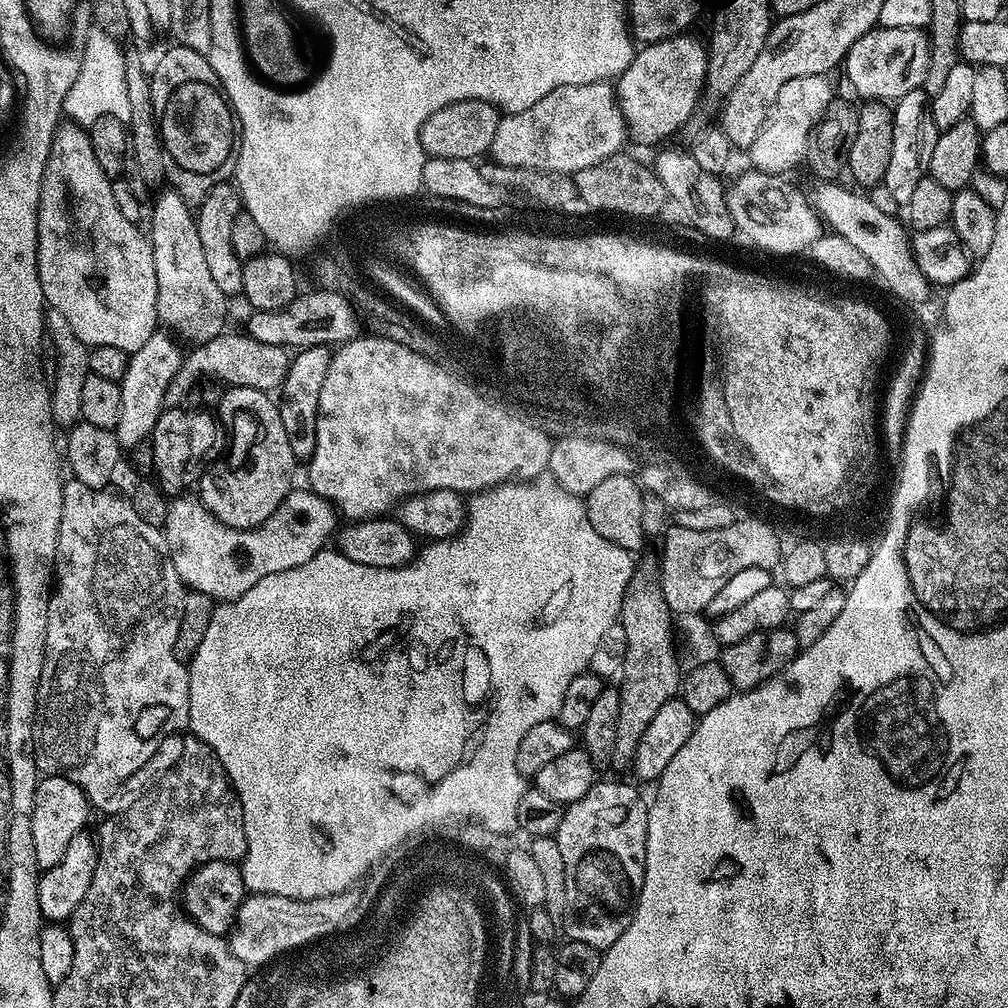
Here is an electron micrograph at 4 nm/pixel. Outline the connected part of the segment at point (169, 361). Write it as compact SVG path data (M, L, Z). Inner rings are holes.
M163 334L152 336L128 358L128 372L120 385L122 406L114 429L121 449L131 450L145 443L152 435L152 428L162 411L163 394L179 370L182 352L179 352Z

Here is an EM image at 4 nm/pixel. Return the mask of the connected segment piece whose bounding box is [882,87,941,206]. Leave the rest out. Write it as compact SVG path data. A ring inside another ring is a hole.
M923 87L915 88L901 100L895 101L892 125L894 146L890 150L890 166L886 166L882 186L897 200L897 205L903 206L910 202L910 194L914 194L918 182L928 175L930 154L934 154L934 146L941 133L932 117L932 101Z

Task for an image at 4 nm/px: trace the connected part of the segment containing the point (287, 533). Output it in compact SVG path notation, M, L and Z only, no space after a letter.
M296 490L289 491L288 495L284 497L284 501L278 506L278 510L274 510L274 514L270 514L270 518L266 518L266 522L259 524L257 528L231 528L226 526L214 515L212 509L208 507L207 503L196 500L180 500L184 498L176 498L176 500L167 505L164 513L164 522L162 531L164 534L164 542L168 545L168 555L172 558L172 565L174 570L180 575L180 581L184 583L191 591L200 592L203 596L209 596L214 602L231 602L242 598L242 594L246 594L246 590L250 590L250 586L262 582L262 578L266 578L270 574L278 574L282 570L290 570L294 566L302 566L310 558L314 558L325 547L324 544L329 543L330 537L337 531L338 523L336 524L337 509L333 507L329 501L325 500L323 496L319 496L317 492L305 490L305 492L296 492Z

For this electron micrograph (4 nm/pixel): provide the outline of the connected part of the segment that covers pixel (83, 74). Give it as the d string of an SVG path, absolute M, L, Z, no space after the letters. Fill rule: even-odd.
M111 38L88 40L84 44L84 53L79 53L80 70L76 73L76 81L70 86L62 108L68 112L73 121L79 125L90 126L98 122L98 118L109 116L128 122L131 118L130 98L127 94L126 68L122 48Z

